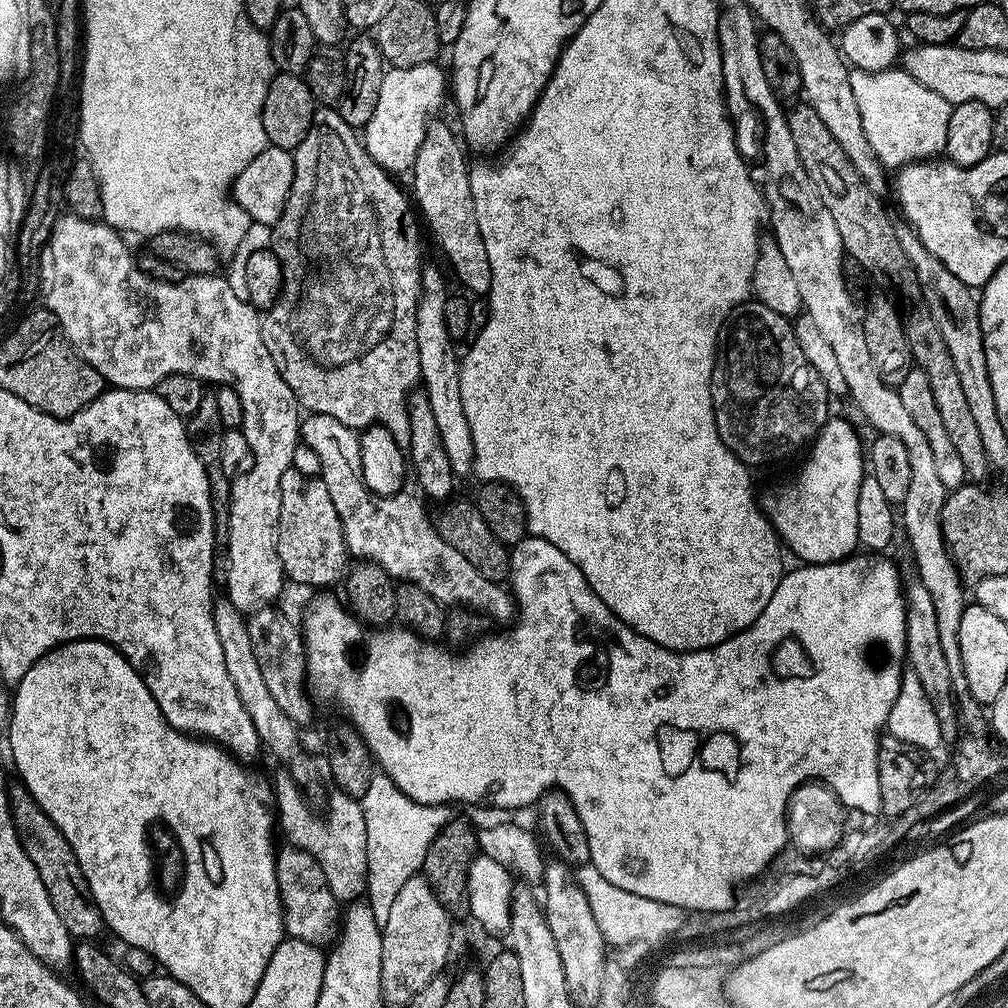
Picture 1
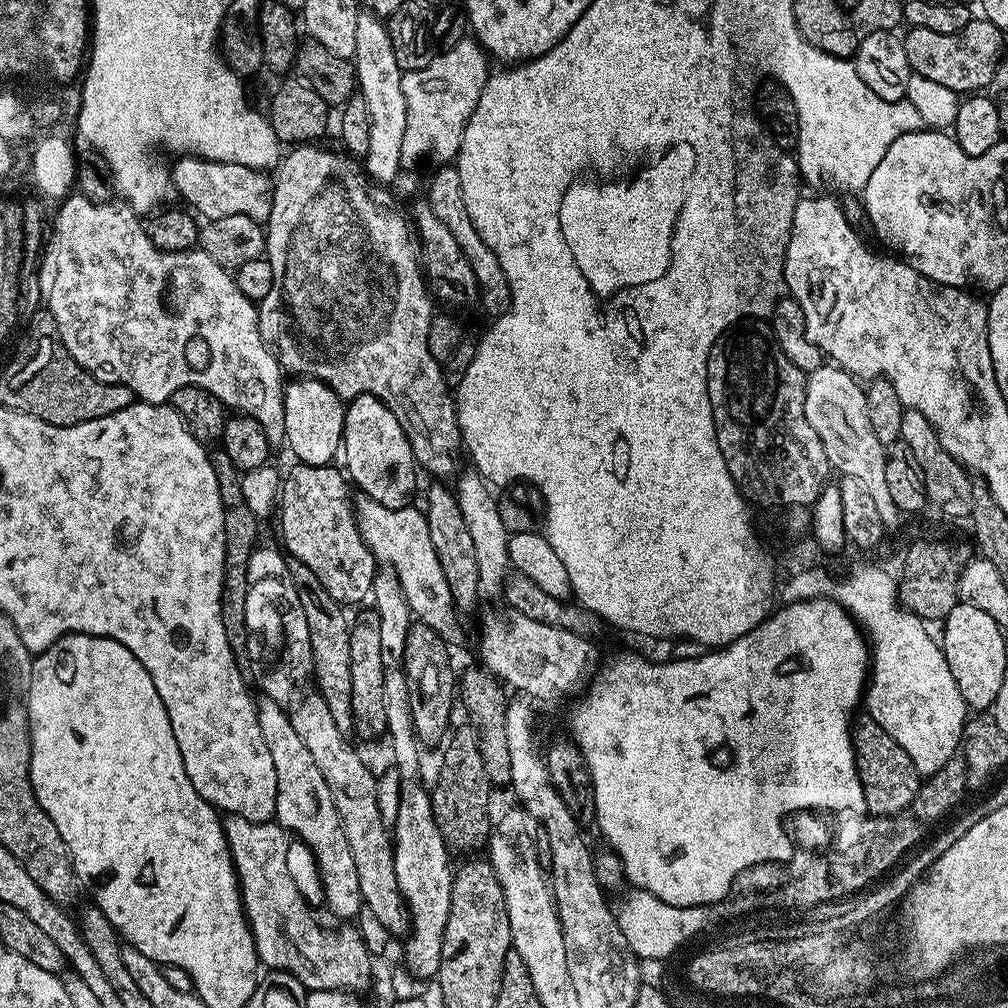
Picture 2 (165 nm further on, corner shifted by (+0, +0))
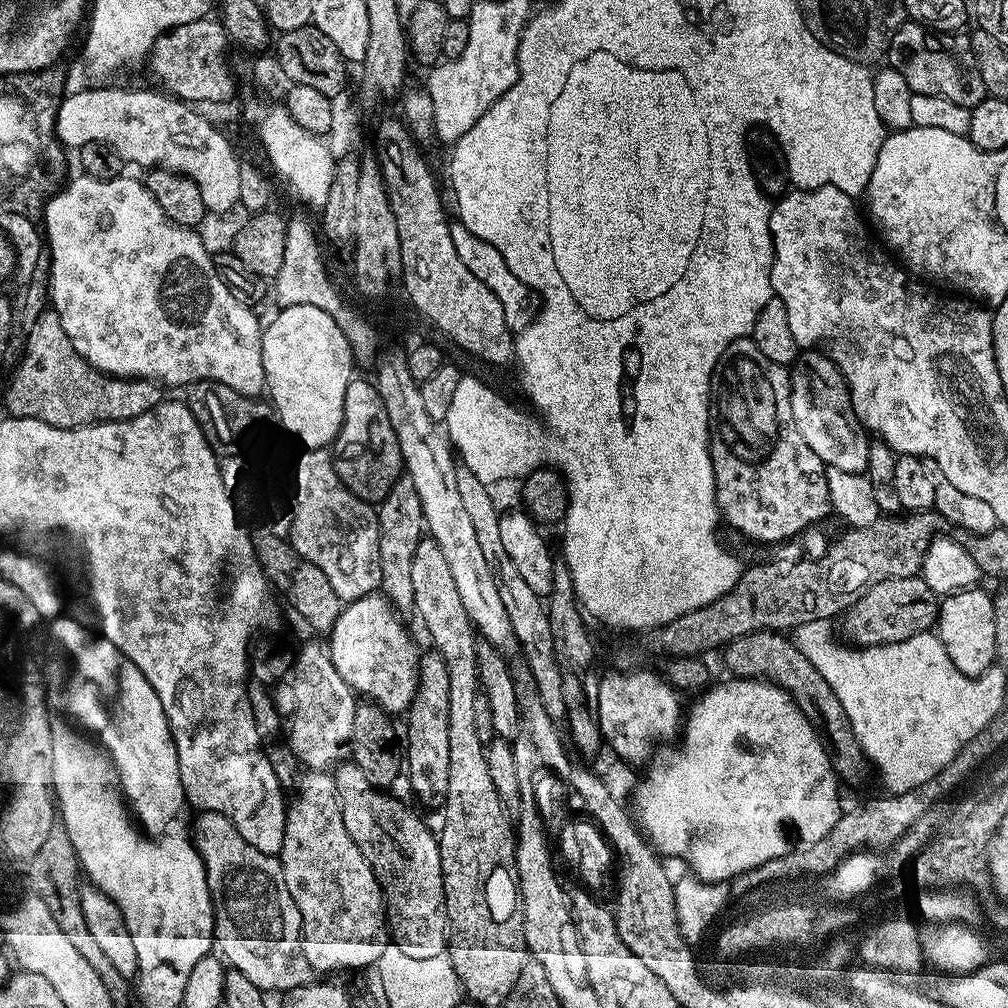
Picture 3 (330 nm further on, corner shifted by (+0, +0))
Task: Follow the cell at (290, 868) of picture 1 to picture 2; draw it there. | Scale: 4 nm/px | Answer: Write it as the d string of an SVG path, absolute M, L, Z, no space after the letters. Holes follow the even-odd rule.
M225 815L222 823L228 839L228 848L232 852L232 864L236 868L236 879L240 882L240 900L244 904L244 914L248 925L252 927L252 937L256 943L256 952L265 969L277 972L289 972L297 976L305 989L313 992L342 992L364 994L372 980L372 963L374 957L369 952L366 942L360 937L356 926L344 926L337 936L331 936L320 929L318 921L312 917L292 872L288 869L288 840L290 833L278 822L250 822L250 818Z

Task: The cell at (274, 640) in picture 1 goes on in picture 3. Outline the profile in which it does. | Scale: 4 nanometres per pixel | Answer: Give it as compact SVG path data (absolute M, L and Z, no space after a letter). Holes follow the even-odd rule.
M344 762L335 769L334 779L336 781L336 797L340 803L342 810L342 822L346 822L346 830L350 830L350 838L354 842L354 846L358 846L358 850L362 850L362 858L366 858L366 862L374 870L376 880L380 884L380 893L384 895L384 906L386 909L386 923L390 933L391 943L398 946L402 953L411 958L429 958L437 957L446 951L448 946L448 915L446 914L446 906L444 905L444 883L442 882L442 862L440 861L440 842L435 831L432 832L424 825L424 820L412 808L407 808L400 800L395 800L394 797L388 796L387 791L375 788L370 781L368 775L357 768L355 763Z

